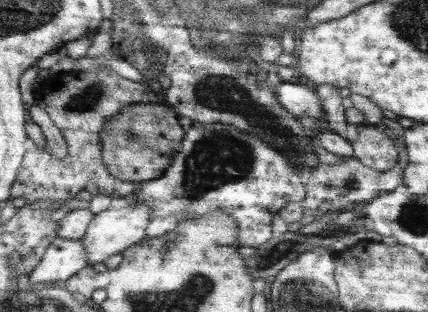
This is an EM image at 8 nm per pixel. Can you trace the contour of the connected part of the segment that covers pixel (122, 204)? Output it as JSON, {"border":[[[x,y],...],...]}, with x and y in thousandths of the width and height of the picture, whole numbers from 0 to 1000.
{"border":[[[304,628],[262,638],[255,663],[220,692],[192,763],[208,856],[227,840],[245,840],[250,827],[269,821],[269,814],[285,817],[292,801],[306,798],[306,788],[334,772],[355,699],[353,667],[315,647],[313,638],[304,638]]]}

